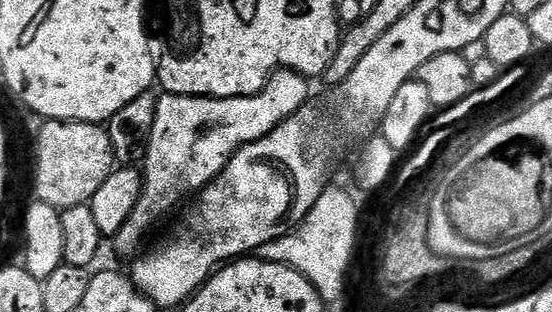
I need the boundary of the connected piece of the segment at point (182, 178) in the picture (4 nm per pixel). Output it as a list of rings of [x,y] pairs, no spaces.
[[[280,69],[267,78],[262,91],[239,99],[160,94],[153,133],[141,164],[143,188],[137,197],[137,205],[133,205],[133,213],[129,213],[125,225],[121,225],[113,237],[116,253],[134,256],[151,226],[165,218],[186,195],[198,196],[246,143],[265,137],[290,115],[308,106],[311,87],[307,83],[310,83],[308,76]]]

